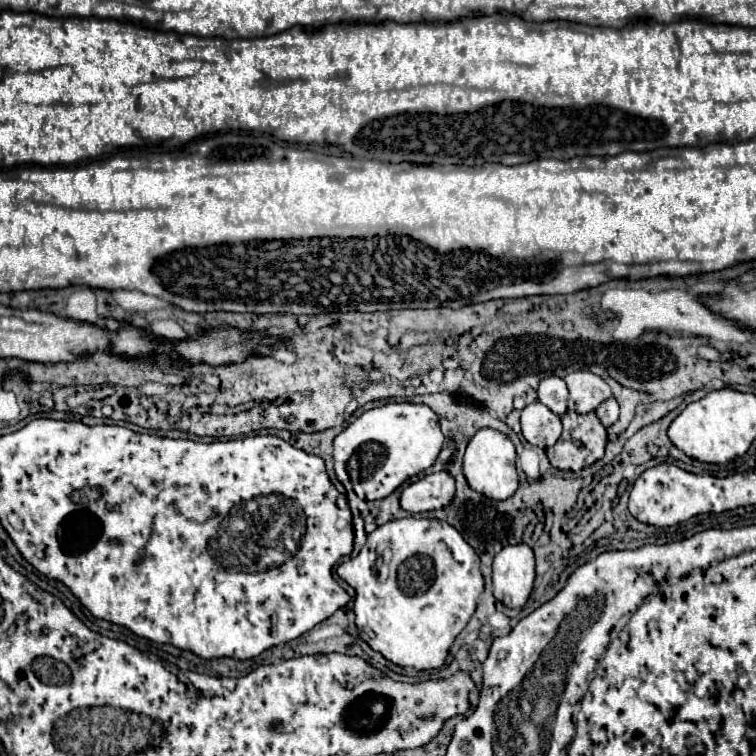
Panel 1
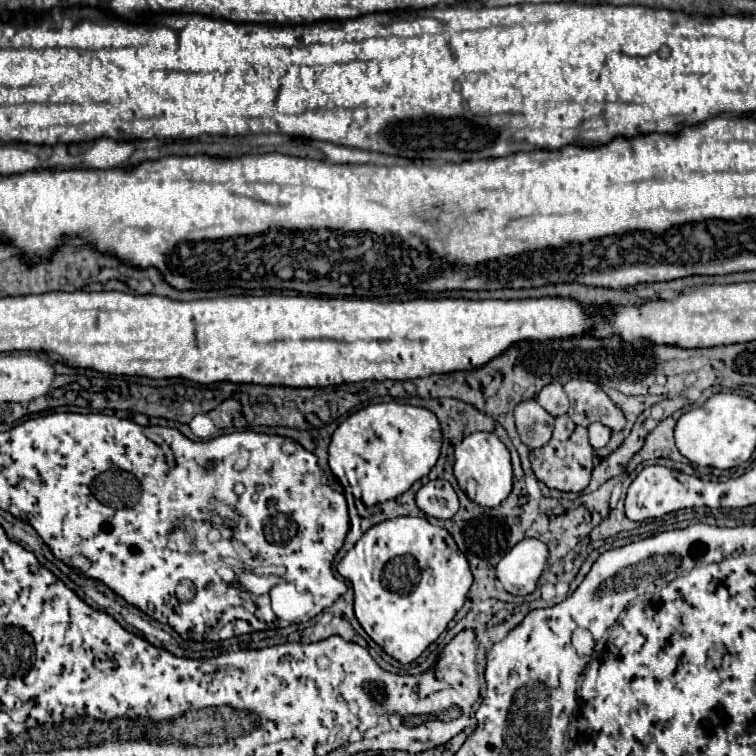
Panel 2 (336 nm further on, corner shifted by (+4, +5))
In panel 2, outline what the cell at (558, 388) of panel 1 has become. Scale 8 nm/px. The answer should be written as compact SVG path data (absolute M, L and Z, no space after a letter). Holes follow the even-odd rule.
M560 383L546 385L546 387L536 395L536 401L538 401L552 417L566 415L566 411L568 411L568 395L564 393L564 387L562 387Z

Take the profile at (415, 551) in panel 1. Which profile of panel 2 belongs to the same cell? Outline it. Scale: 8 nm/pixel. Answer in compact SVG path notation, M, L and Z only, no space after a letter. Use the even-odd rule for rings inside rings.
M396 517L396 519L388 519L388 521L382 521L382 523L374 525L374 527L370 527L370 529L360 537L360 541L344 555L344 559L338 563L336 569L338 569L338 573L340 573L342 577L346 577L346 579L352 583L352 589L354 591L354 613L356 619L358 619L358 623L362 625L362 629L364 629L364 631L372 637L372 641L378 643L390 657L394 657L396 661L400 661L400 663L404 663L404 665L416 661L416 659L424 653L424 649L426 649L432 641L436 641L436 639L440 637L440 633L442 633L442 631L448 627L448 623L454 619L456 611L464 605L466 593L468 593L468 589L470 589L470 585L472 585L470 565L468 565L466 557L460 553L460 549L458 549L458 545L456 545L456 541L452 539L452 535L450 535L446 529L442 529L442 527L430 525L430 523L428 523L426 519L422 519L422 517Z

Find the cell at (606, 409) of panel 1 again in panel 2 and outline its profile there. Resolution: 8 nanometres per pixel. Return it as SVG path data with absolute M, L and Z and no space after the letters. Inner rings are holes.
M596 421L596 423L592 423L592 425L588 427L588 433L590 433L590 445L592 445L594 449L600 449L600 447L604 447L604 445L608 443L612 431L610 431L606 425L600 425L600 423Z

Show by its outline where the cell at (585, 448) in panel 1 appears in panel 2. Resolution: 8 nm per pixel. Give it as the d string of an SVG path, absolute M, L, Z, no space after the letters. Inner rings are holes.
M568 415L556 417L554 423L554 433L552 439L530 453L532 469L536 477L546 483L550 489L558 491L584 491L586 485L590 483L590 473L592 473L592 459L594 459L594 449L588 441L588 429L576 425Z

